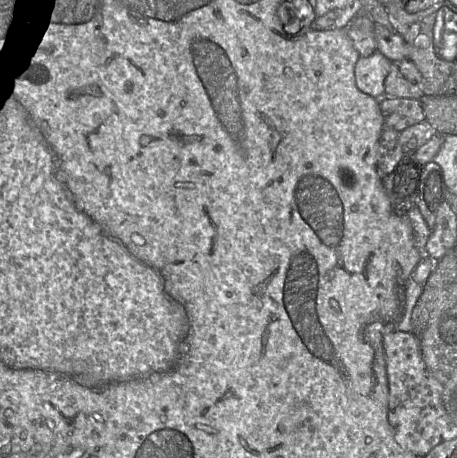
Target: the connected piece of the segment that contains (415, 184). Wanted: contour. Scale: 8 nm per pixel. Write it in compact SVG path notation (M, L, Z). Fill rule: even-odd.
M404 154L396 168L383 180L393 211L400 216L417 206L422 166L413 154Z

